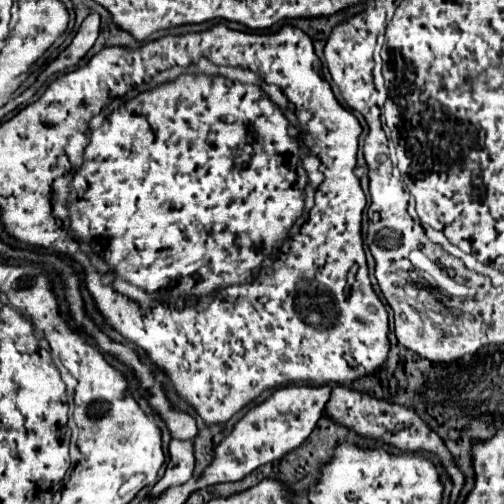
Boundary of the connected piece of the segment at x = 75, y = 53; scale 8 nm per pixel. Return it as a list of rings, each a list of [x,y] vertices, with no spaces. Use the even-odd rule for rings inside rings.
[[[92,12],[80,26],[80,30],[76,32],[72,44],[68,46],[68,56],[78,62],[90,48],[92,44],[96,42],[98,38],[98,30],[100,30],[100,16],[96,12]]]

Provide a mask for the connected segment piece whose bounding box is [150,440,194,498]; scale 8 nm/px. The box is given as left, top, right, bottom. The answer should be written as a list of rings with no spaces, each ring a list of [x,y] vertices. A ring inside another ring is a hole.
[[[172,440],[170,442],[170,462],[166,466],[164,476],[160,478],[158,484],[150,490],[150,498],[156,494],[162,494],[170,486],[180,486],[190,480],[192,470],[194,470],[194,450],[192,442],[182,442],[182,440]]]

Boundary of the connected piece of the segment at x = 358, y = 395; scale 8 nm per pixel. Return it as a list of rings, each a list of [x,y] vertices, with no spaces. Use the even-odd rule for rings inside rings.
[[[334,386],[332,388],[332,394],[330,394],[330,400],[328,404],[324,406],[324,414],[336,422],[336,424],[342,424],[346,426],[348,430],[356,432],[358,436],[364,436],[364,438],[370,438],[370,440],[382,440],[384,444],[390,444],[402,452],[432,452],[440,458],[444,470],[450,474],[450,478],[454,478],[456,482],[456,468],[452,470],[452,454],[448,452],[448,448],[444,446],[442,438],[430,430],[418,416],[414,410],[410,408],[404,408],[404,406],[398,406],[398,404],[390,404],[390,402],[384,402],[384,400],[376,400],[368,394],[362,394],[362,392],[356,392],[356,390],[350,390],[346,386]]]

